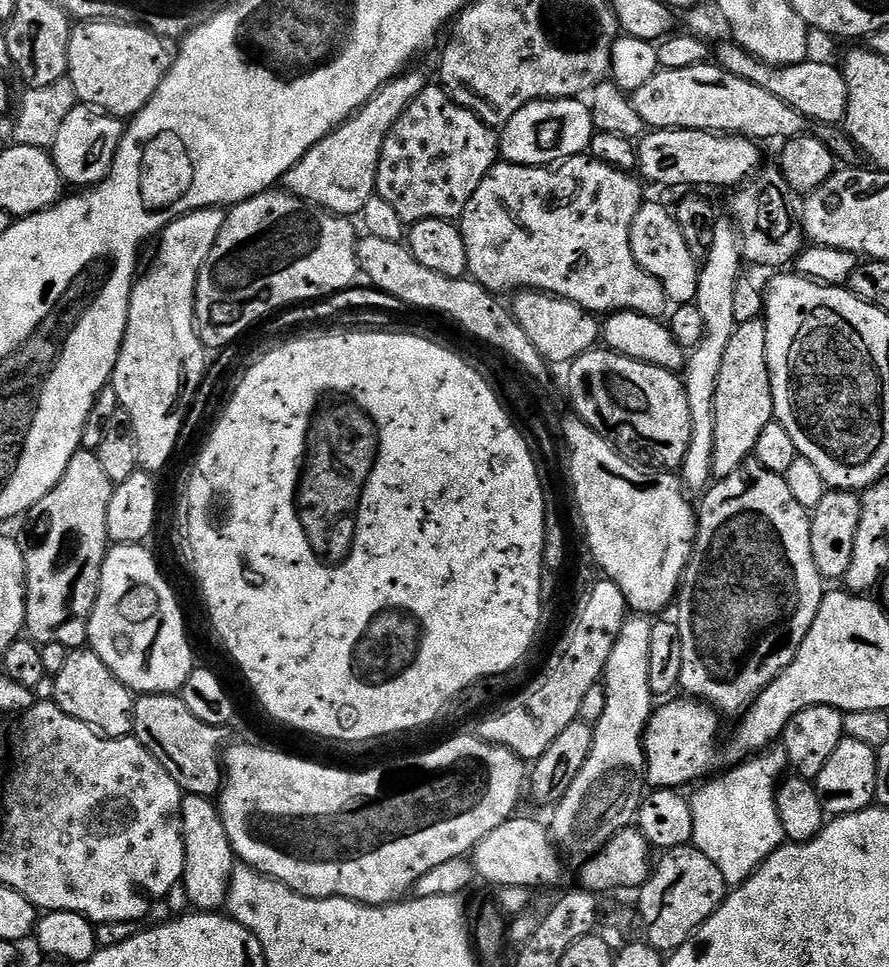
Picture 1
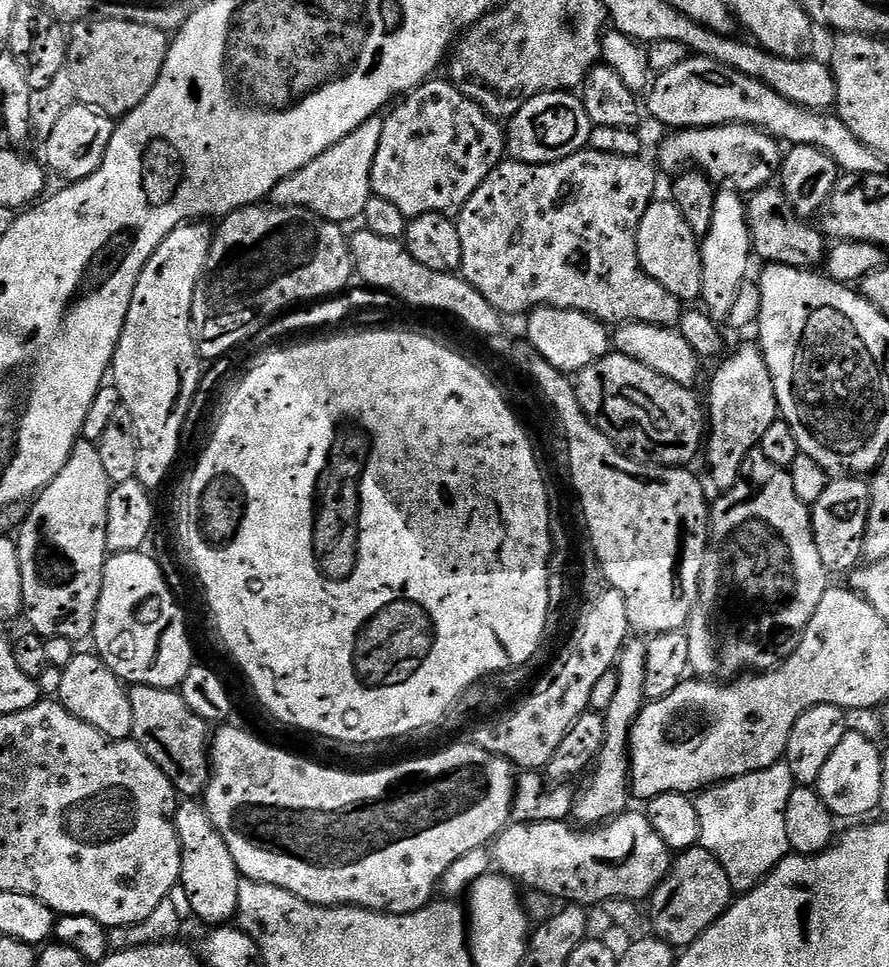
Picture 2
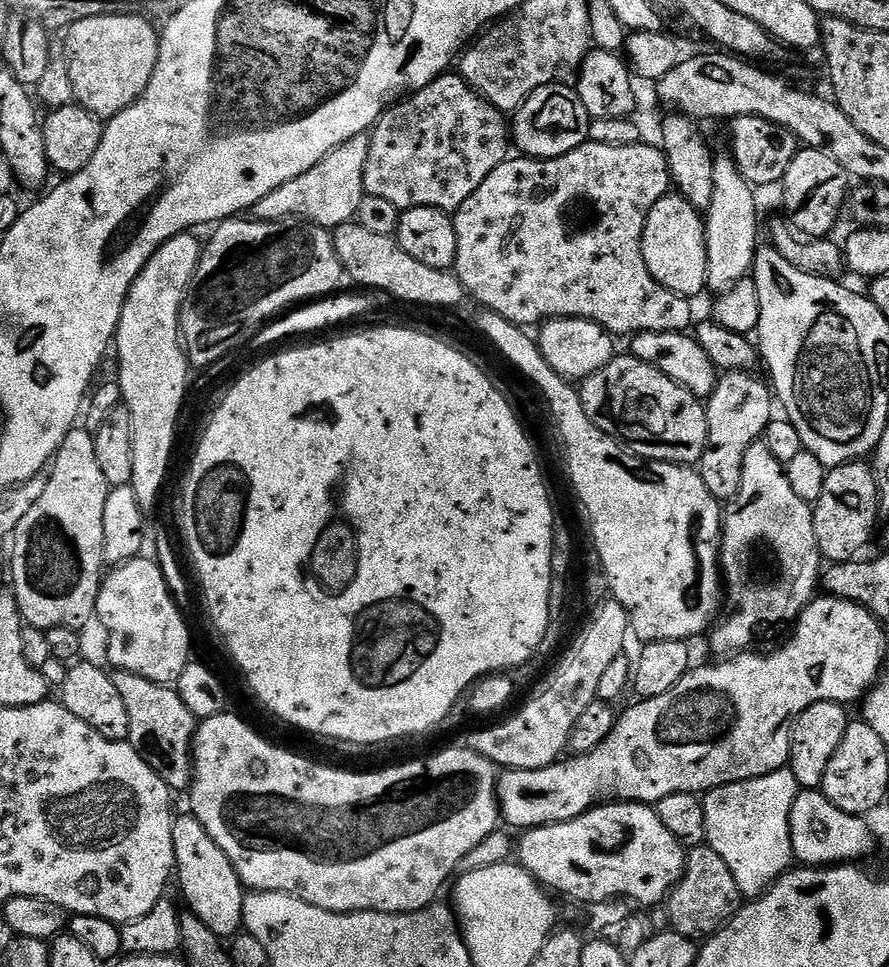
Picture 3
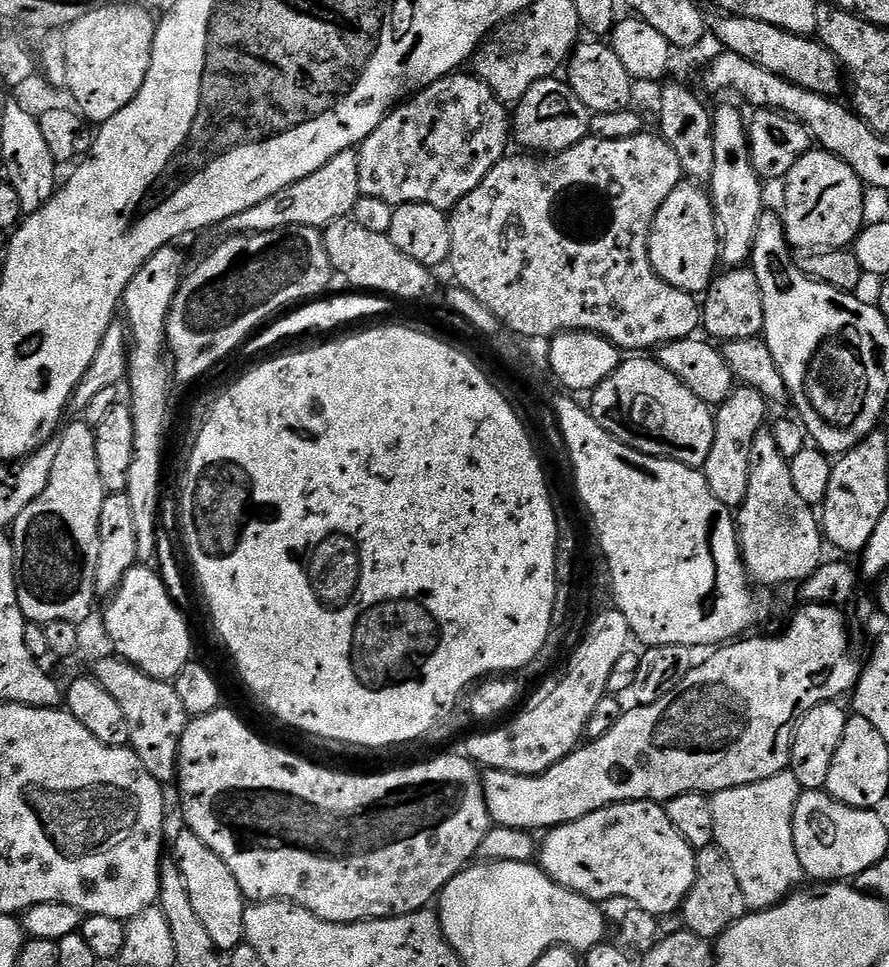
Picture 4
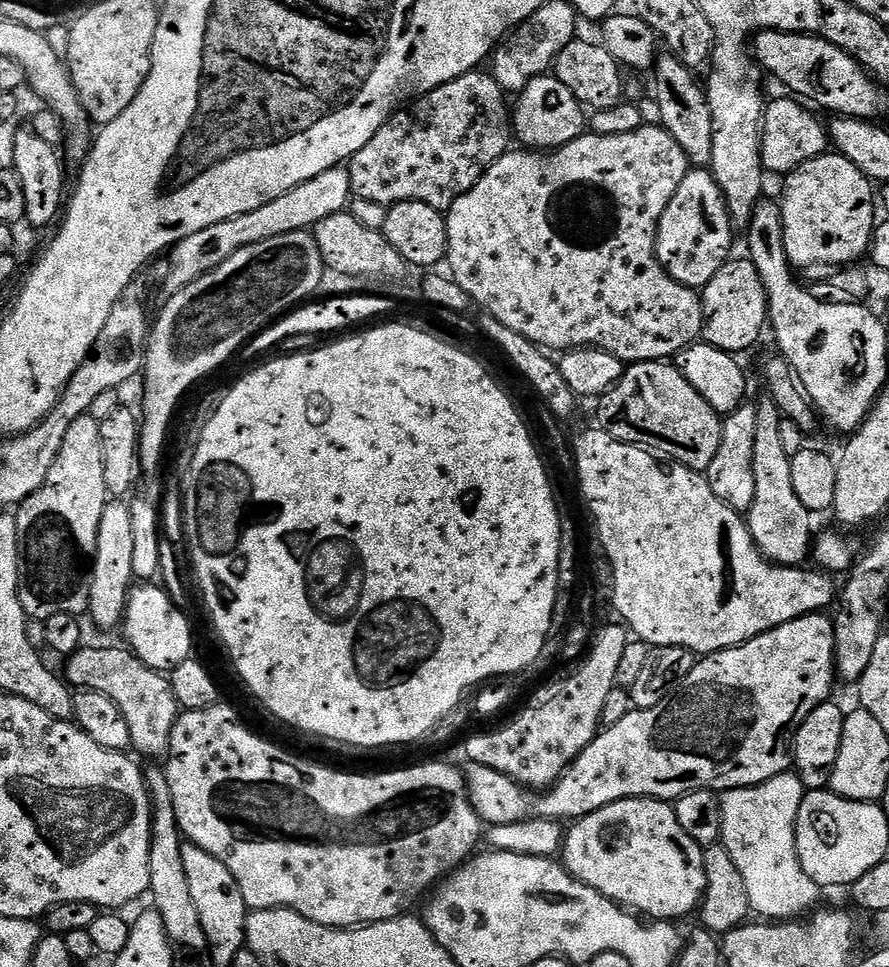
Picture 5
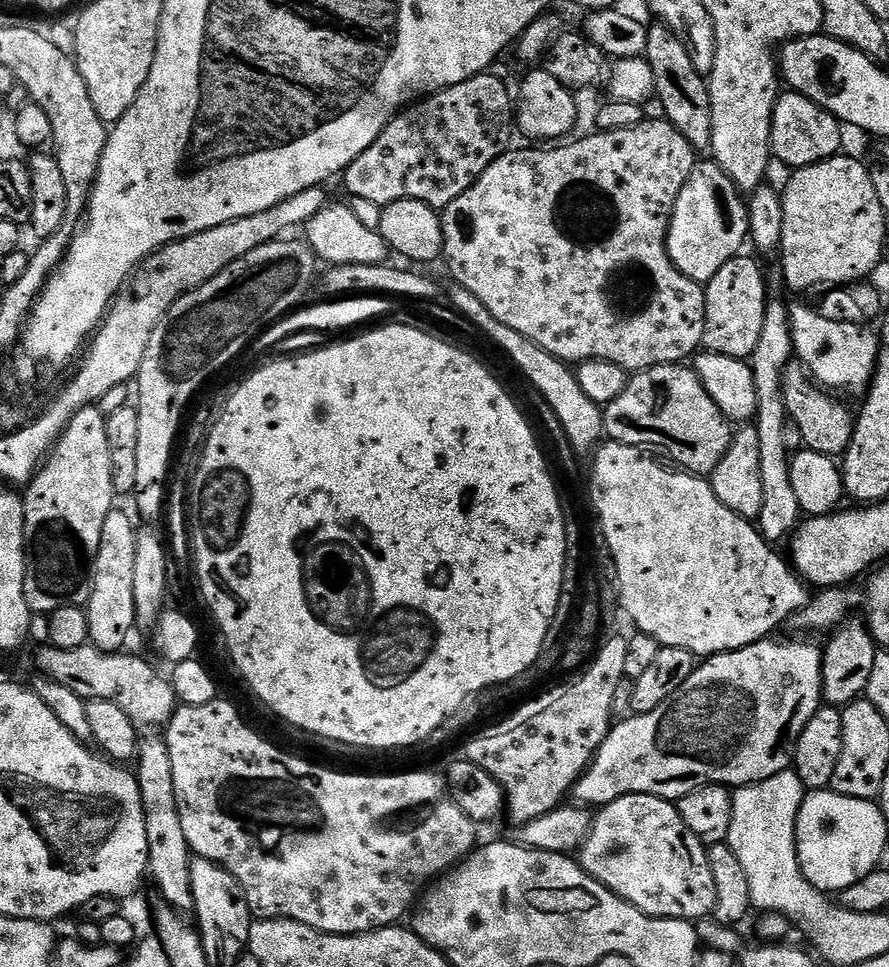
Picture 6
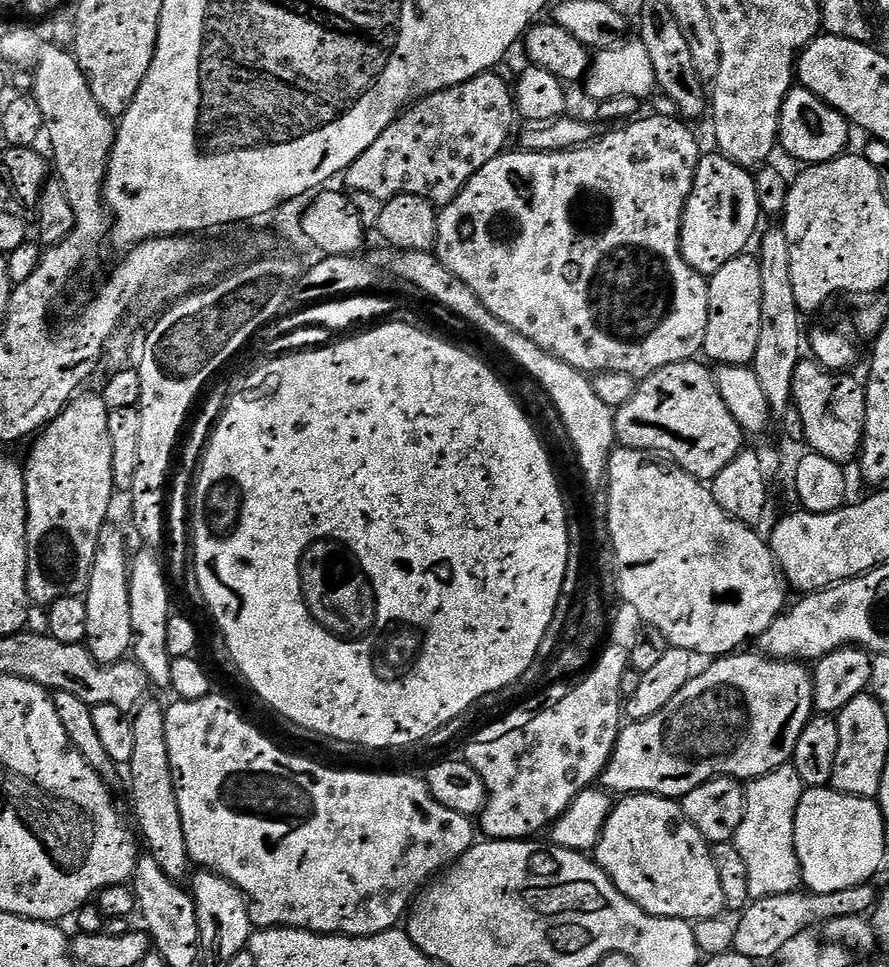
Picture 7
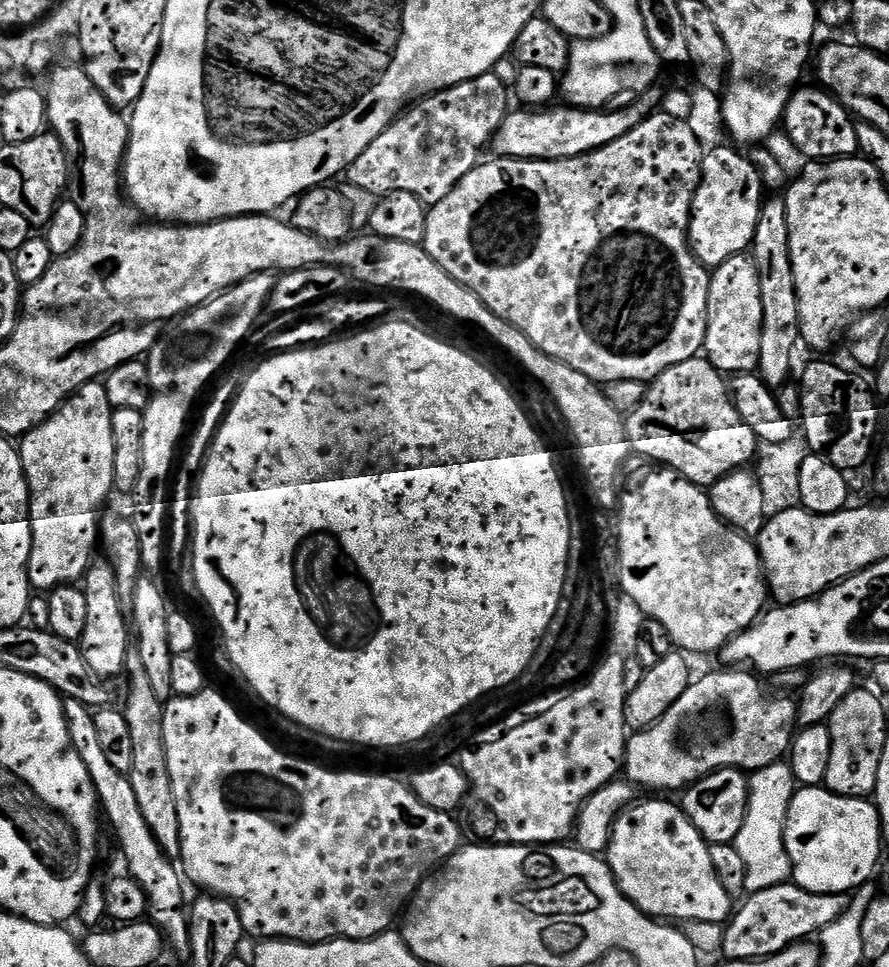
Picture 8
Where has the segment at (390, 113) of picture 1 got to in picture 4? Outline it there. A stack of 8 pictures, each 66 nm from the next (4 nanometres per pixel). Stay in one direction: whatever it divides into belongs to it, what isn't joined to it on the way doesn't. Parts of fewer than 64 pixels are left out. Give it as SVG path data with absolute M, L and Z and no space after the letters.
M352 150L330 158L326 166L294 182L285 192L270 194L266 202L258 202L258 206L250 206L250 210L242 210L242 214L226 218L222 225L223 231L226 230L228 236L249 236L290 226L310 226L323 230L334 221L345 219L356 205L356 199L361 196L358 186L358 160L359 155Z

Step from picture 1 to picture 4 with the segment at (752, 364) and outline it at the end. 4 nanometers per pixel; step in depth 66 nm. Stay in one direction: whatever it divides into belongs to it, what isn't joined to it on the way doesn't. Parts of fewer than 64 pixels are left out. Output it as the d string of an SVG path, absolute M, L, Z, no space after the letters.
M736 386L715 409L714 446L710 446L710 458L706 458L702 471L710 491L714 493L714 498L718 498L718 502L722 502L722 506L733 510L740 509L746 498L746 490L750 490L750 446L754 446L754 434L758 434L758 430L765 427L769 419L768 408L770 408L769 401L765 400L762 394L758 394L758 390L747 386Z

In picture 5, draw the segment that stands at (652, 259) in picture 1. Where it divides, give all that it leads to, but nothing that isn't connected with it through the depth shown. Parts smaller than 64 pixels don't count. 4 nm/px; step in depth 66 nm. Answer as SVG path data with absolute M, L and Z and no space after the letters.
M696 166L682 178L678 194L670 198L670 206L662 214L656 231L656 256L670 278L688 288L703 290L733 255L732 231L734 225L723 190L711 171Z

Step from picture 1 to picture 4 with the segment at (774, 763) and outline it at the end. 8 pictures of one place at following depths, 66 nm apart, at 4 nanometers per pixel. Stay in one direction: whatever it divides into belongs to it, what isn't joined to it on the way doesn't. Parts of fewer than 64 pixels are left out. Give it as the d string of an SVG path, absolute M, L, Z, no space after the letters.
M785 770L750 786L711 793L714 843L726 854L751 911L765 912L805 883L802 862L798 862L794 846L794 810L801 791L798 778Z

